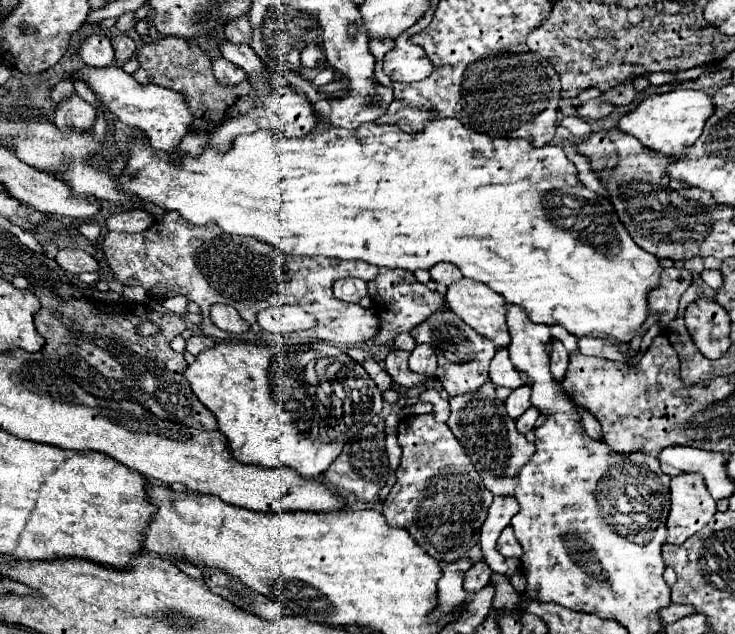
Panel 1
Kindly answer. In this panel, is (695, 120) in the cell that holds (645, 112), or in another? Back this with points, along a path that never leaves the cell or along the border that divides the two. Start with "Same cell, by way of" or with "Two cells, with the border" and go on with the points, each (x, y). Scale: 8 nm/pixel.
Same cell, by way of (654, 124), (688, 124)

